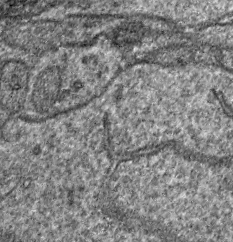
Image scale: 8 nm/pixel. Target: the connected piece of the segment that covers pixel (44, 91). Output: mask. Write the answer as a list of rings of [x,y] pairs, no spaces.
[[[100,34],[89,44],[49,49],[28,71],[26,94],[18,114],[39,121],[82,106],[101,95],[123,66],[123,51],[112,35]]]

